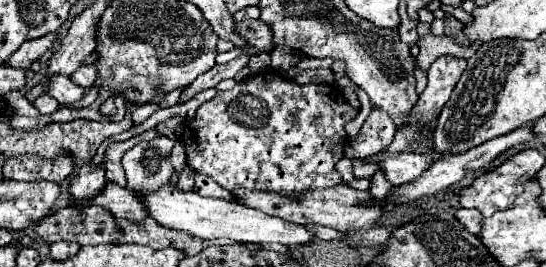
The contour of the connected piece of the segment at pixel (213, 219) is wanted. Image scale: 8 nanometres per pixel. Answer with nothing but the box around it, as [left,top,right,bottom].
[137,184,315,246]

